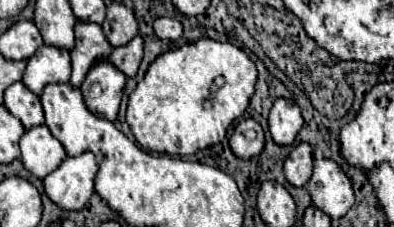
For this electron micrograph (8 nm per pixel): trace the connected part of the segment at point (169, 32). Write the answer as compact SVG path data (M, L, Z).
M157 18L153 24L153 30L155 30L157 38L161 38L161 40L179 40L183 26L181 26L181 22L171 20L171 18Z

